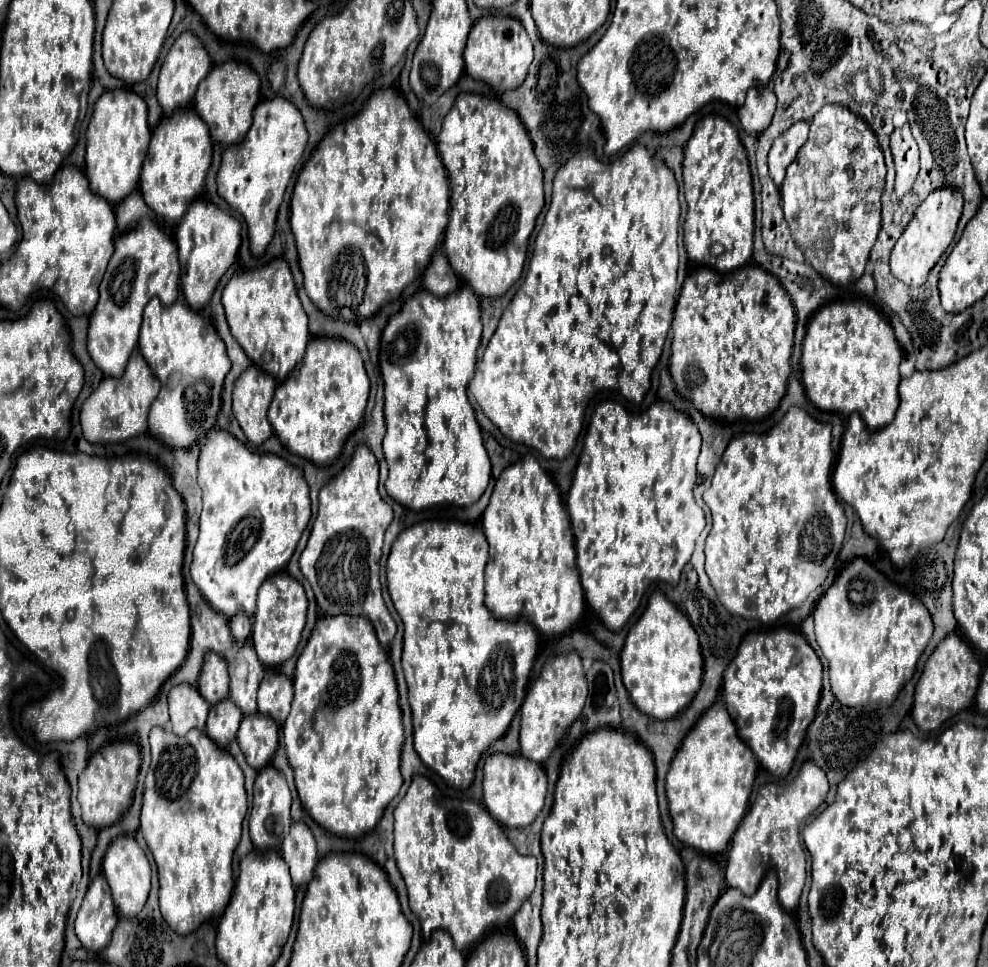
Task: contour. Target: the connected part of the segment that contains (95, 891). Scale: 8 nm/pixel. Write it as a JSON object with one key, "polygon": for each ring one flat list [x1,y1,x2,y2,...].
{"polygon":[[97,875,87,889,81,909,75,919,75,933,87,951,101,951,117,925,117,911,109,885,103,875]]}

